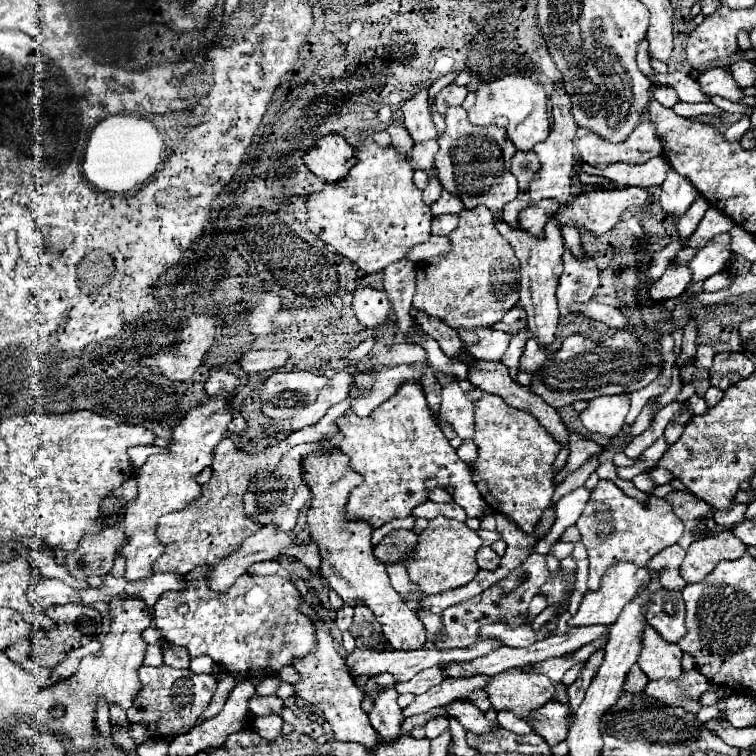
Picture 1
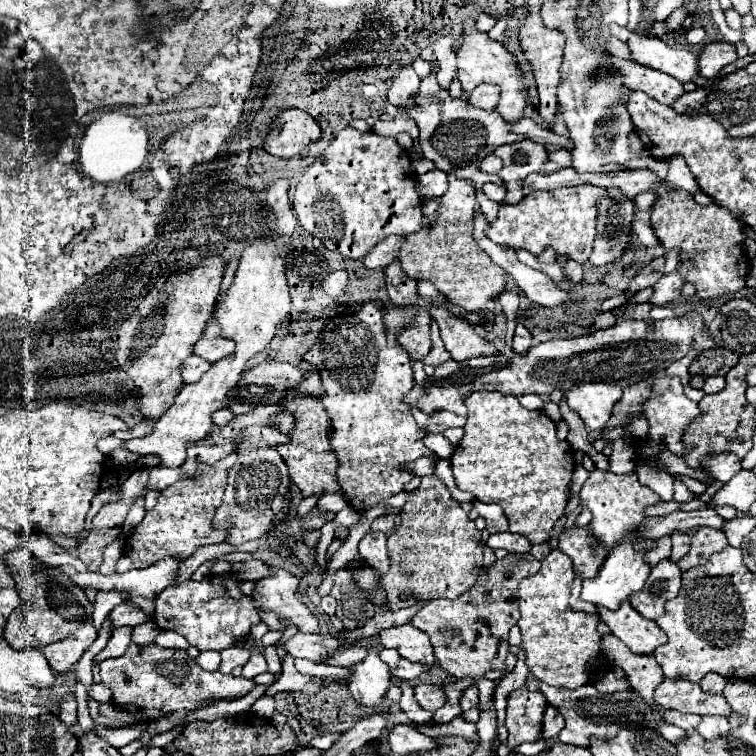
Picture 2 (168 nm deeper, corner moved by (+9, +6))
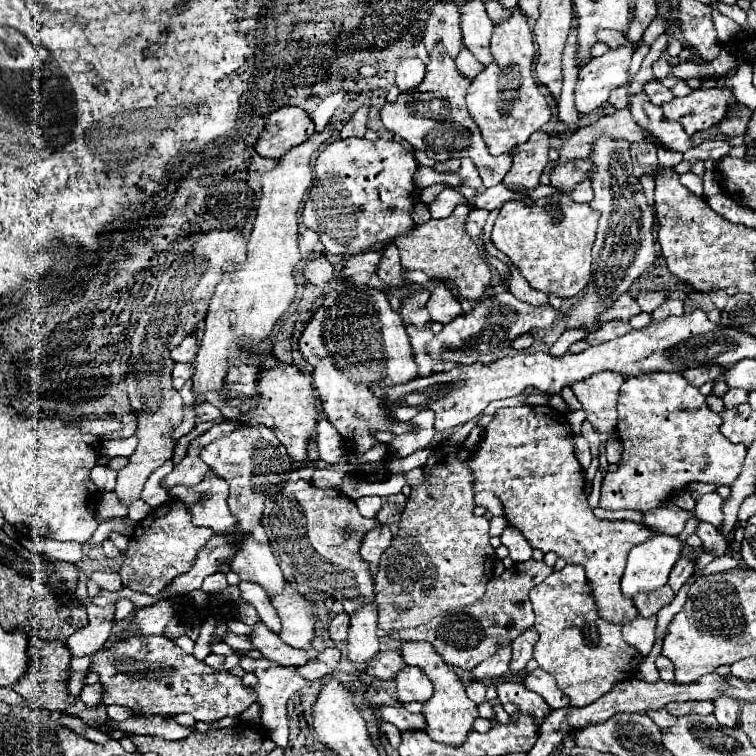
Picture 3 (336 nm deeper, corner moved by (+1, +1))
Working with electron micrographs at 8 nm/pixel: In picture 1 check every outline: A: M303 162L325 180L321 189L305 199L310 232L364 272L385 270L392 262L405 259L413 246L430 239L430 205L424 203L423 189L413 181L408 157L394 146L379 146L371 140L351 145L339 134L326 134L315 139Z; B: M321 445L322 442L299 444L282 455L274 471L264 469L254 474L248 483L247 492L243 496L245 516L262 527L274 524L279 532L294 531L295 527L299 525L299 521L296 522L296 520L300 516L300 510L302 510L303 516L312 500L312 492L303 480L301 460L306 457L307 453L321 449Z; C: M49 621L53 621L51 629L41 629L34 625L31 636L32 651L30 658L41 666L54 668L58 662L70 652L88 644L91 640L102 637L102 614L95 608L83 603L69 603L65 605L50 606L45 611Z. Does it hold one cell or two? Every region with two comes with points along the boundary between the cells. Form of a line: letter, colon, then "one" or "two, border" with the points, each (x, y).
A: two, border (353, 145), (353, 162), (347, 170), (338, 179), (325, 181)
B: one
C: one

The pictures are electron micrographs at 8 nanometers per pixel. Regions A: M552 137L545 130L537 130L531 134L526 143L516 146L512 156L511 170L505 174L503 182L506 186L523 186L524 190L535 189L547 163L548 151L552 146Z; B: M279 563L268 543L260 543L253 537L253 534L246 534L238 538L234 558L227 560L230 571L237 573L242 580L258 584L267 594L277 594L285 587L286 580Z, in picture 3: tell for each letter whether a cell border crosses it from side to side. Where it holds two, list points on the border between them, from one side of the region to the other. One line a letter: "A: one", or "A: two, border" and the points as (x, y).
A: one
B: one

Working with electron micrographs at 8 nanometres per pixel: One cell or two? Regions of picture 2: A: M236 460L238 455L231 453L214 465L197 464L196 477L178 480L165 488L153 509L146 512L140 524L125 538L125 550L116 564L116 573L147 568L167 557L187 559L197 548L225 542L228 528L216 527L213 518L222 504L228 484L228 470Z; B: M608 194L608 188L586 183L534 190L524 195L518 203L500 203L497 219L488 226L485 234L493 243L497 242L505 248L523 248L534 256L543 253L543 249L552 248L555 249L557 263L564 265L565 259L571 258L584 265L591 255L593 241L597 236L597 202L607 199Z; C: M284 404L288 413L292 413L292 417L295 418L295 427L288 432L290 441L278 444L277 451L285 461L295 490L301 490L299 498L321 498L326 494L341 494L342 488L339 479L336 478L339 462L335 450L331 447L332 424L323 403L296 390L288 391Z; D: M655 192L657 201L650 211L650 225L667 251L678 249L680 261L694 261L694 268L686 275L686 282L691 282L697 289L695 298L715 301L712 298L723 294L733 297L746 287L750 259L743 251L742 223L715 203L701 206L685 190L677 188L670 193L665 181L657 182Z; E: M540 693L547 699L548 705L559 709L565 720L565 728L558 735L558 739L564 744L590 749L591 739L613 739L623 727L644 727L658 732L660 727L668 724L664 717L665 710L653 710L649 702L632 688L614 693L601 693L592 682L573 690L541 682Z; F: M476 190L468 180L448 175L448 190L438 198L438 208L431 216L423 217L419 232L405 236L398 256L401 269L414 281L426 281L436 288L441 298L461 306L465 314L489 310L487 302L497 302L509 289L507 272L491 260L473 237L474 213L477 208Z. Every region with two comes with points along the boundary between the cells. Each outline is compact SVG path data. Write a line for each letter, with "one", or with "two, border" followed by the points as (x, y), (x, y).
A: one
B: one
C: one
D: one
E: one
F: one

